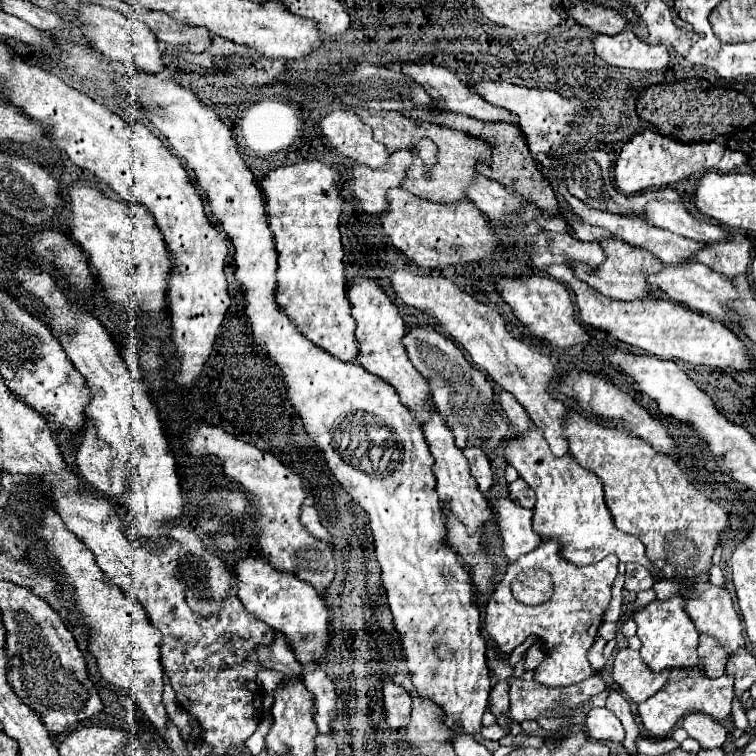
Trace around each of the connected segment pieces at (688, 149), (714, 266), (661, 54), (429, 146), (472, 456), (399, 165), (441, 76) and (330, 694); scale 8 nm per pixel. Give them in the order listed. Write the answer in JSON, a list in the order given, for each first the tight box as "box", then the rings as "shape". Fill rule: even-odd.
[{"box":[615,130,749,194],"shape":[[[645,130],[629,140],[615,162],[615,180],[617,188],[625,194],[637,194],[649,188],[663,188],[679,180],[689,178],[691,174],[703,174],[707,170],[733,172],[739,166],[747,164],[749,158],[743,152],[729,150],[719,142],[679,142],[673,136],[663,136],[653,130]]]},{"box":[697,232,751,280],"shape":[[[735,232],[731,236],[731,240],[715,242],[711,246],[707,246],[705,250],[701,250],[697,254],[697,260],[707,264],[711,270],[727,274],[731,280],[737,278],[737,274],[745,276],[747,274],[747,266],[751,262],[751,242],[745,236]],[[737,238],[739,238],[739,244],[737,244]]]},{"box":[595,30,669,70],"shape":[[[631,30],[615,36],[599,34],[595,38],[595,54],[611,66],[631,70],[661,70],[669,64],[669,50],[663,44],[649,44]]]},{"box":[415,138,439,166],"shape":[[[421,138],[415,144],[415,152],[419,154],[419,158],[423,158],[423,162],[427,166],[433,166],[433,162],[437,160],[437,154],[439,154],[439,150],[435,150],[435,144],[431,140],[425,140],[425,138]]]},{"box":[463,446,493,492],"shape":[[[473,446],[473,448],[463,448],[463,454],[465,454],[467,460],[469,460],[471,474],[473,474],[473,478],[477,480],[479,490],[481,490],[481,492],[487,492],[489,486],[491,486],[491,480],[493,480],[487,454],[485,454],[483,450],[475,448],[475,446]]]},{"box":[353,150,413,214],"shape":[[[399,150],[391,156],[391,162],[379,170],[355,164],[353,186],[361,208],[369,214],[383,214],[383,210],[387,210],[387,190],[399,188],[403,184],[403,174],[407,174],[411,162],[413,154],[407,150]]]},{"box":[401,64,515,122],"shape":[[[401,64],[401,70],[405,74],[409,74],[415,82],[419,82],[435,100],[439,100],[443,104],[443,108],[457,112],[457,114],[465,114],[471,118],[479,118],[483,122],[515,122],[515,114],[511,114],[509,110],[499,110],[497,106],[487,104],[485,98],[479,98],[479,94],[475,94],[475,90],[471,86],[467,86],[463,80],[459,80],[449,68],[443,66],[433,66],[433,64]]]},{"box":[303,670,337,732],"shape":[[[313,670],[303,676],[307,690],[315,696],[315,722],[319,732],[331,730],[331,720],[337,714],[337,694],[335,686],[323,670]]]}]

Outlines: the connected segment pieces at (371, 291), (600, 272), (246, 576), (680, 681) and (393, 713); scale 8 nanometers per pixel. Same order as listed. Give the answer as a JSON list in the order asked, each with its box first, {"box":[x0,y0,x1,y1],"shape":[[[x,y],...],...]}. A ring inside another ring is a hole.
[{"box":[347,278,431,424],"shape":[[[355,278],[349,284],[347,296],[353,304],[353,318],[357,320],[355,336],[359,340],[361,354],[357,356],[357,362],[371,374],[383,378],[387,384],[391,384],[399,396],[401,402],[415,414],[415,420],[423,424],[431,416],[431,402],[427,400],[429,384],[427,380],[413,368],[413,364],[407,358],[405,346],[401,338],[405,336],[405,322],[399,316],[397,306],[391,302],[391,298],[381,290],[381,286],[373,278]]]},{"box":[573,238,657,300],"shape":[[[605,238],[599,242],[607,254],[607,260],[599,268],[591,268],[585,264],[573,266],[575,274],[599,290],[601,294],[615,298],[615,300],[635,300],[635,298],[647,298],[653,296],[653,288],[647,286],[647,274],[653,274],[657,270],[657,258],[647,254],[647,250],[639,250],[623,242],[621,238]]]},{"box":[233,554,329,662],"shape":[[[247,554],[233,564],[233,574],[237,578],[237,594],[243,606],[255,614],[259,620],[269,624],[287,636],[299,662],[313,662],[325,656],[325,646],[329,638],[329,614],[319,598],[317,590],[309,582],[299,580],[289,572],[275,570],[261,554]]]},{"box":[637,668,735,738],"shape":[[[679,668],[679,670],[671,670],[671,678],[667,680],[667,684],[649,700],[637,704],[637,708],[643,726],[651,732],[651,736],[661,738],[671,734],[679,718],[683,718],[689,712],[703,712],[715,720],[725,720],[731,714],[733,696],[735,690],[733,690],[731,676],[723,674],[719,678],[709,678],[705,674],[691,674],[691,670],[687,668]]]},{"box":[383,682,411,728],"shape":[[[393,682],[383,684],[383,702],[385,702],[385,718],[391,728],[405,728],[409,724],[411,698],[409,694]]]}]

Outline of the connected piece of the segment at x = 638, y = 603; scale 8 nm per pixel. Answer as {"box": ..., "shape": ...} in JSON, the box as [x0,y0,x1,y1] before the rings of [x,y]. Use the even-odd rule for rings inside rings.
{"box":[632,588,656,613],"shape":[[[653,588],[639,592],[637,594],[637,599],[633,605],[632,612],[635,613],[637,610],[640,610],[641,608],[643,608],[643,606],[645,606],[655,598],[656,598],[656,594]]]}

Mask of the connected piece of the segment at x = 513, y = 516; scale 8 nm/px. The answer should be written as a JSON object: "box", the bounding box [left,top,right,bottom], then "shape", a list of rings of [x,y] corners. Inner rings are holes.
{"box":[493,498,541,562],"shape":[[[497,498],[493,504],[497,508],[499,528],[503,532],[503,552],[511,562],[529,554],[541,544],[539,534],[533,530],[533,510],[523,508],[507,498]]]}

